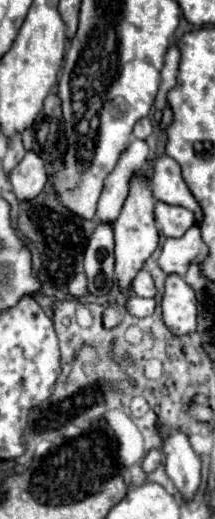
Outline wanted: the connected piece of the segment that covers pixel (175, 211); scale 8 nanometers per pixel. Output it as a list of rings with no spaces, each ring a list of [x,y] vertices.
[[[157,202],[155,220],[167,238],[179,238],[183,236],[183,232],[187,232],[187,228],[195,224],[191,210],[181,206],[169,206],[165,202]]]

